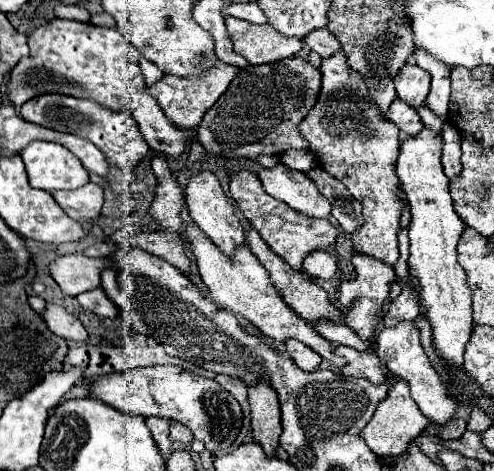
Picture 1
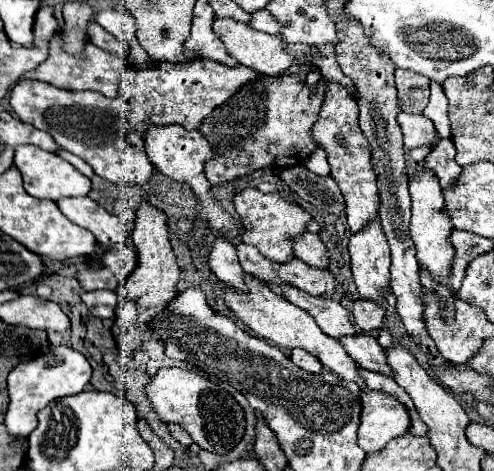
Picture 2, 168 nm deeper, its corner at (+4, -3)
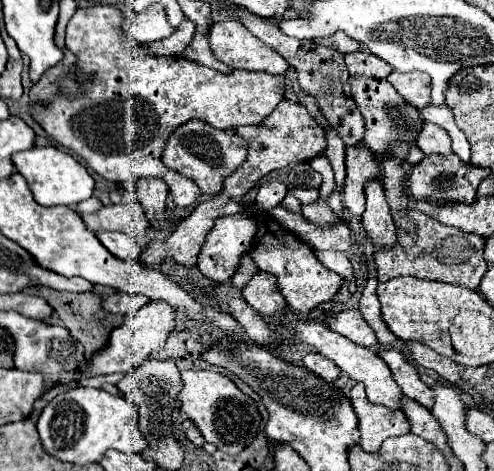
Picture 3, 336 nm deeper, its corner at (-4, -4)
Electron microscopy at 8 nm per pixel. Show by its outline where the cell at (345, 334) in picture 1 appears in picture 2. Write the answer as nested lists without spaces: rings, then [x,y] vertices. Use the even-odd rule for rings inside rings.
[[[356,334],[356,336],[340,338],[340,342],[342,342],[344,350],[350,354],[350,358],[354,362],[358,362],[362,368],[392,376],[392,368],[386,362],[386,352],[374,336]]]

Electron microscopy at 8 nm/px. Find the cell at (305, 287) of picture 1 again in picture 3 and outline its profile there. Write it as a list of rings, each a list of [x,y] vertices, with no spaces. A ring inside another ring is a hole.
[[[350,309],[350,311],[340,311],[340,313],[328,313],[326,315],[326,323],[332,331],[344,335],[346,339],[354,341],[356,345],[364,345],[364,347],[376,347],[376,337],[374,331],[368,327],[368,323],[362,319],[358,309]]]

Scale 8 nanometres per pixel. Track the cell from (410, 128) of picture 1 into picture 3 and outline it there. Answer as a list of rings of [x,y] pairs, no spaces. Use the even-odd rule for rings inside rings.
[[[430,121],[422,123],[418,137],[416,137],[416,147],[420,151],[424,151],[426,155],[432,155],[432,153],[448,155],[452,151],[448,133],[442,127],[438,127],[436,123],[430,123]]]

